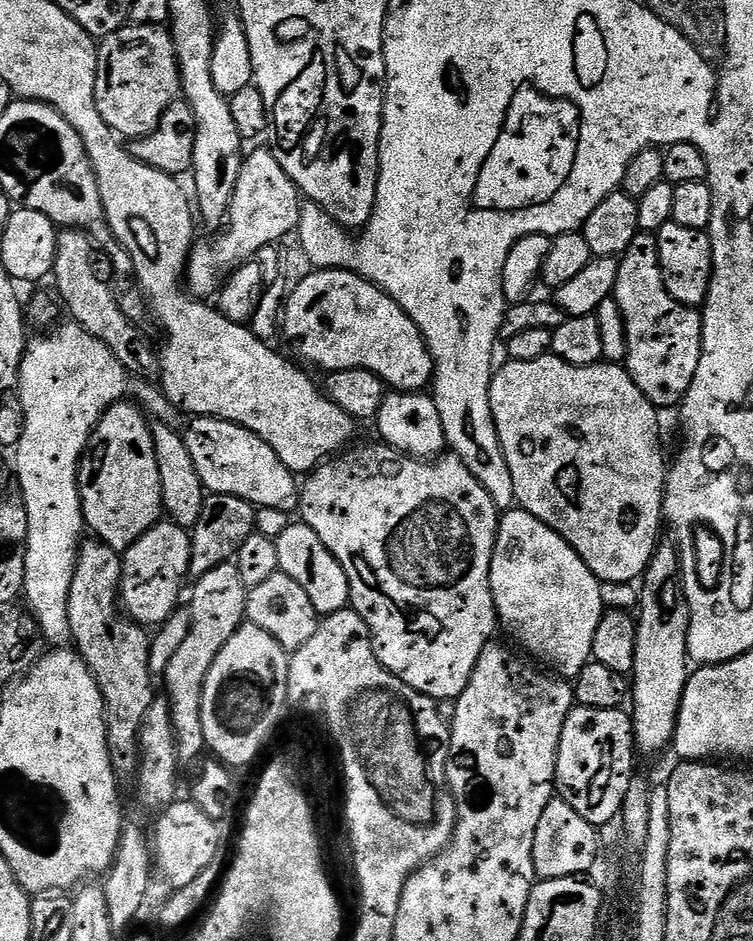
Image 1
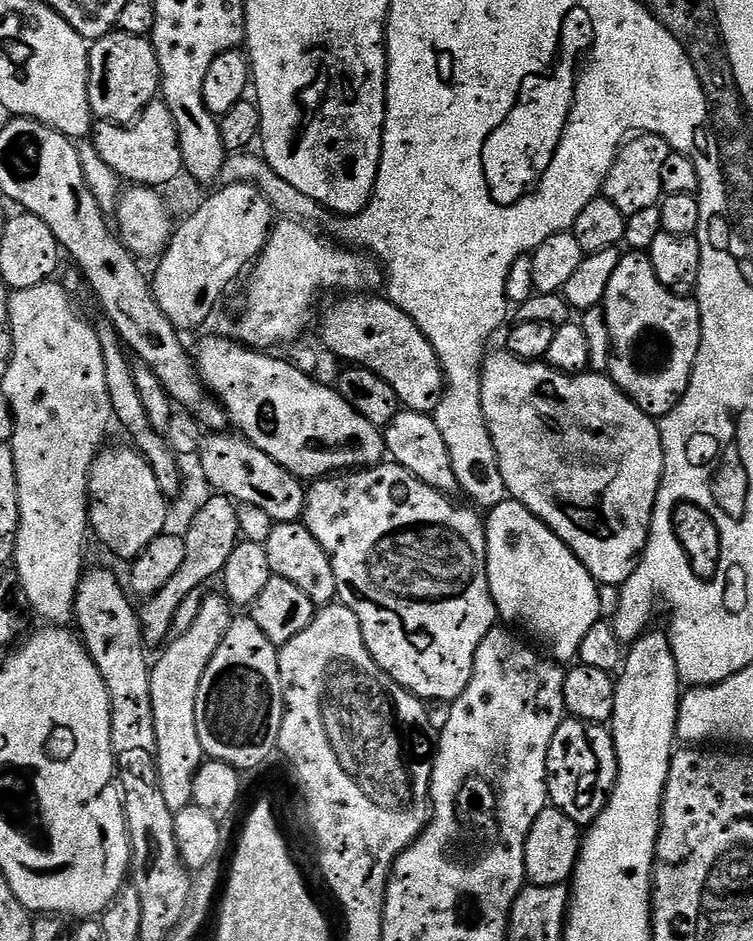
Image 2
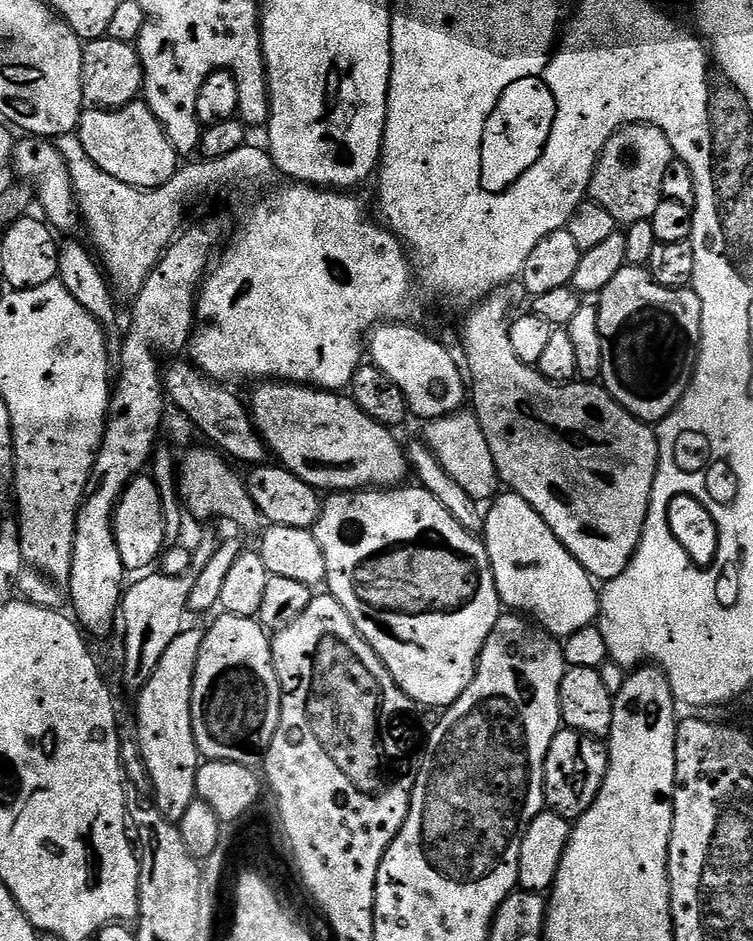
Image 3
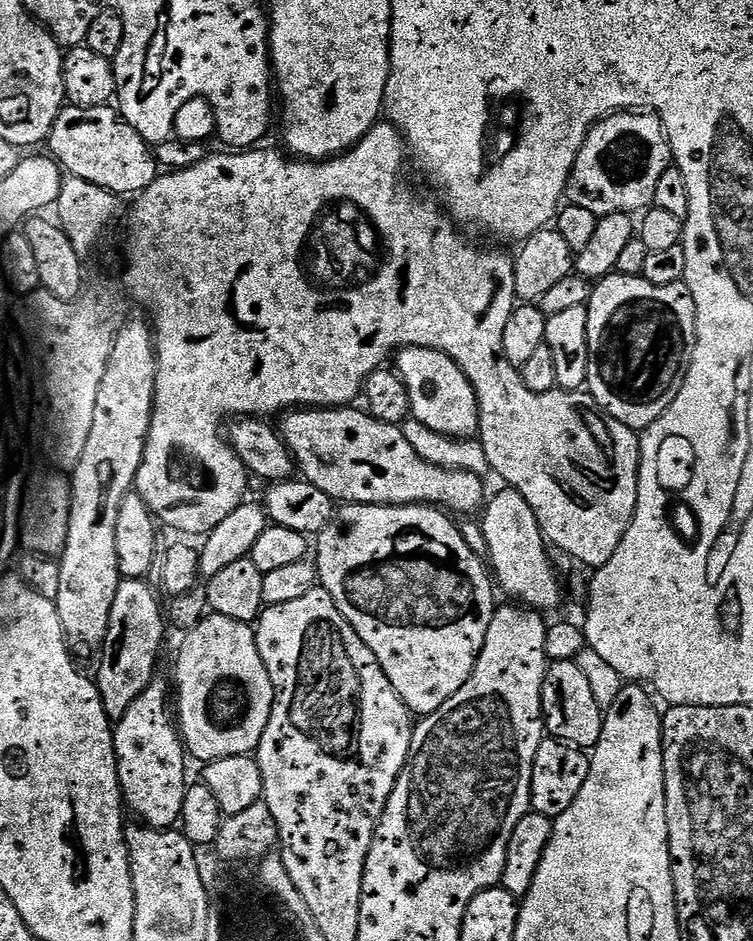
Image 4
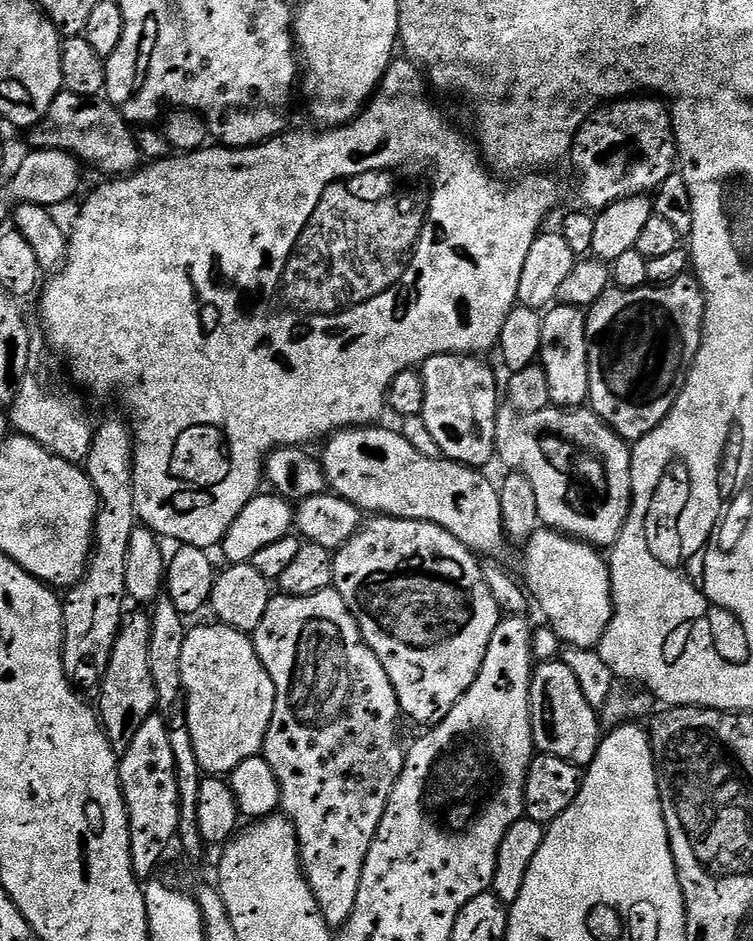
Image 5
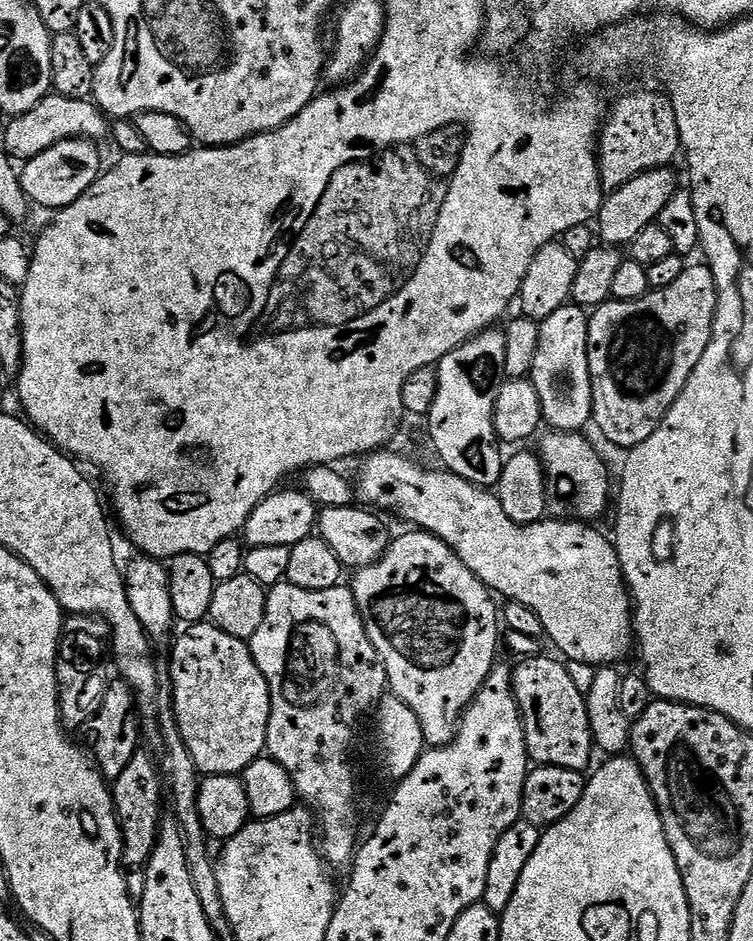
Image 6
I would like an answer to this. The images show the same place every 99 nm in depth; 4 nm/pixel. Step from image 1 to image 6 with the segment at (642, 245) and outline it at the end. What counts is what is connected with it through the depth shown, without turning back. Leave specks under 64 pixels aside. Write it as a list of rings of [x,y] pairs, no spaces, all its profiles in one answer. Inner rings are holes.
[[[707,263],[685,267],[682,278],[665,288],[649,290],[637,300],[607,300],[588,317],[588,361],[592,379],[592,420],[612,444],[631,450],[646,442],[674,406],[706,346],[710,346],[718,306],[714,274]]]

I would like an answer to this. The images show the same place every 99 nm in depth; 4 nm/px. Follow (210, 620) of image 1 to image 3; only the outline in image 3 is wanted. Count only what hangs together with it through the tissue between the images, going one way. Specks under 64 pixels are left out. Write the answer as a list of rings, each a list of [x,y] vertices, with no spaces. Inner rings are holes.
[[[185,627],[183,632],[166,646],[162,662],[150,674],[150,678],[139,689],[140,705],[136,708],[136,733],[134,739],[140,745],[140,758],[148,771],[148,782],[152,799],[158,810],[173,822],[179,822],[182,814],[198,798],[196,775],[202,763],[200,747],[196,745],[192,729],[192,695],[194,674],[198,666],[198,654],[202,650],[204,632]]]

